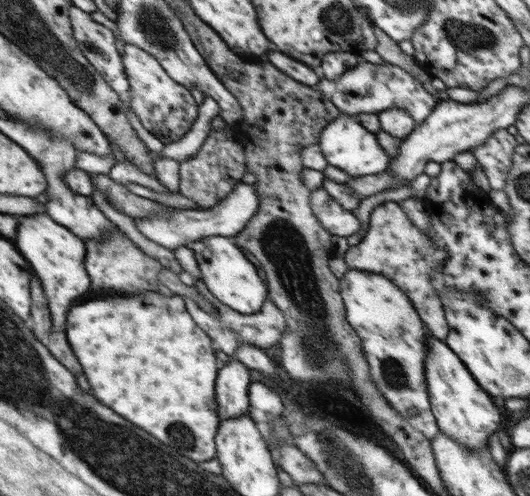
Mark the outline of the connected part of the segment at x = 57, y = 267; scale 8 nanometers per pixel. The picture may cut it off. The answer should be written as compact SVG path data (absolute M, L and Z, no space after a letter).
M46 214L28 216L20 222L16 234L16 246L20 246L20 254L28 258L38 280L48 298L48 306L52 312L52 330L66 330L66 312L74 304L76 298L84 296L90 288L90 278L84 270L84 242L76 238L68 228L56 224Z

